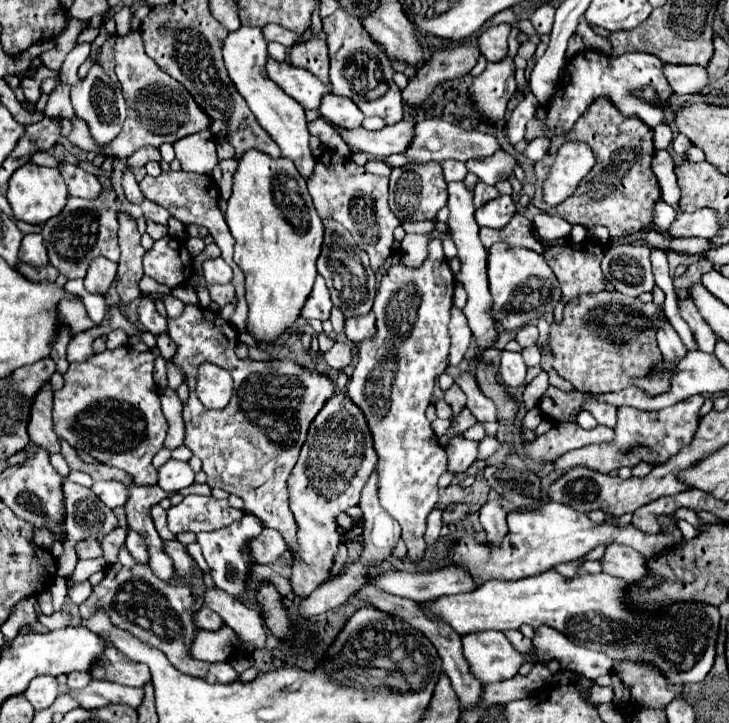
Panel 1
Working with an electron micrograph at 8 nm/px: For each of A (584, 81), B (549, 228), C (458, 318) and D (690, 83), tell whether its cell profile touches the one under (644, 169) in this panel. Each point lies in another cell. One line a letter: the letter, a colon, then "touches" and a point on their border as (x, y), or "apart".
A: touches (618, 110)
B: touches (557, 216)
C: apart
D: apart

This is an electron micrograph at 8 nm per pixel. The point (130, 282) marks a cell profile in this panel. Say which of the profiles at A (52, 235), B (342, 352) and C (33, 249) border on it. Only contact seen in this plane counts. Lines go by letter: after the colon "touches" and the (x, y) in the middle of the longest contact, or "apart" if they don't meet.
A: touches (117, 236)
B: apart
C: apart

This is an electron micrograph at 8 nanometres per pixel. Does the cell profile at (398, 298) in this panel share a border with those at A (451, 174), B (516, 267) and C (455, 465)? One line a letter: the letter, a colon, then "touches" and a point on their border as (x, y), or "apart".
A: apart
B: apart
C: touches (447, 458)

